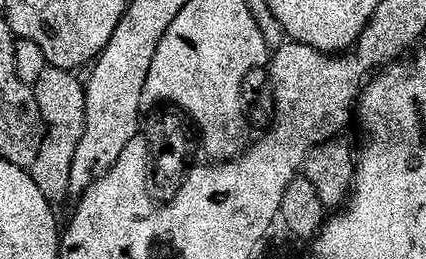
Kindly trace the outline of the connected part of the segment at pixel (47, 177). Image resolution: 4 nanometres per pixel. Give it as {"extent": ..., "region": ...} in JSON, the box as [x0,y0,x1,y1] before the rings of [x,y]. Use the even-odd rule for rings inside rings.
{"extent":[29,67,92,204],"region":[[[84,67],[78,69],[76,74],[68,69],[45,68],[39,82],[34,84],[36,101],[39,102],[39,118],[45,122],[47,132],[43,142],[38,145],[33,164],[29,166],[32,180],[42,191],[43,196],[52,204],[59,204],[70,195],[69,176],[71,162],[74,161],[75,150],[78,149],[79,141],[83,136],[86,124],[86,100],[84,87],[90,82],[92,69]],[[77,76],[77,79],[74,77]]]}

